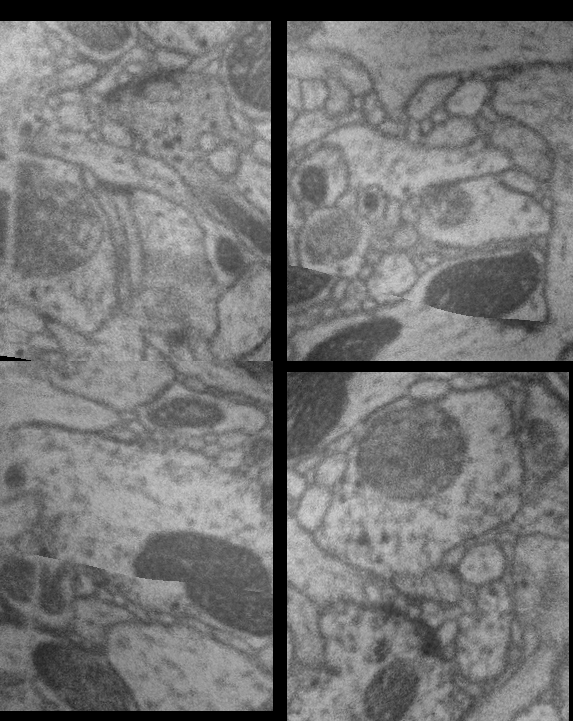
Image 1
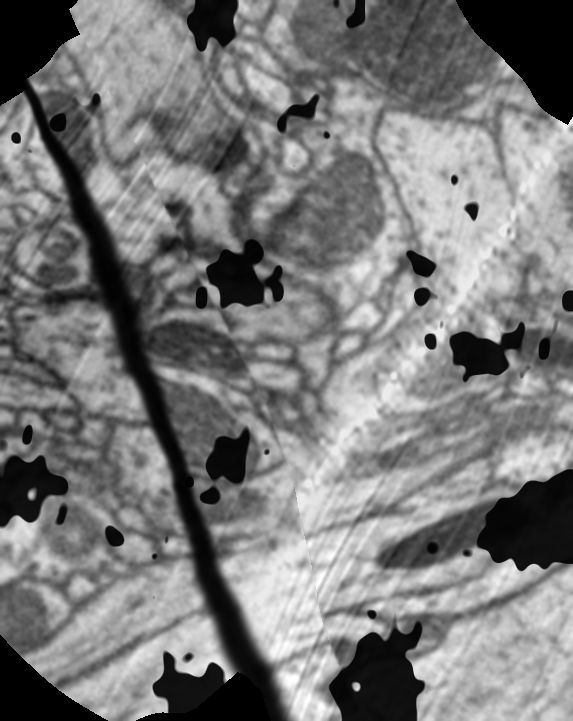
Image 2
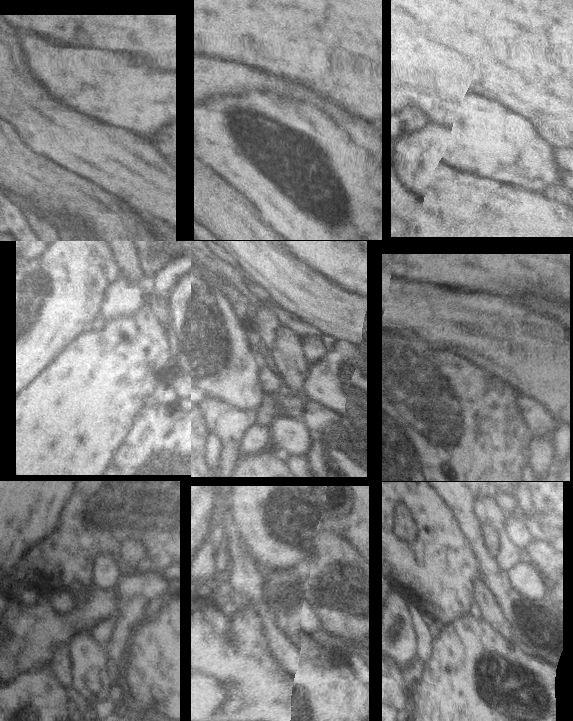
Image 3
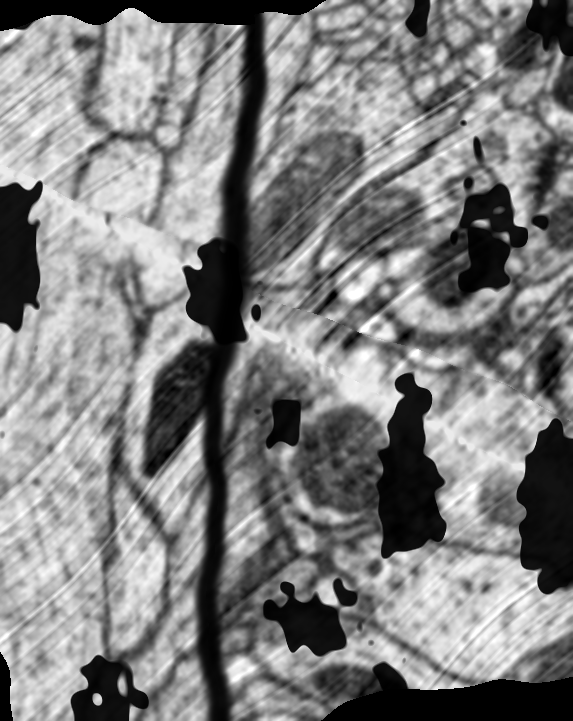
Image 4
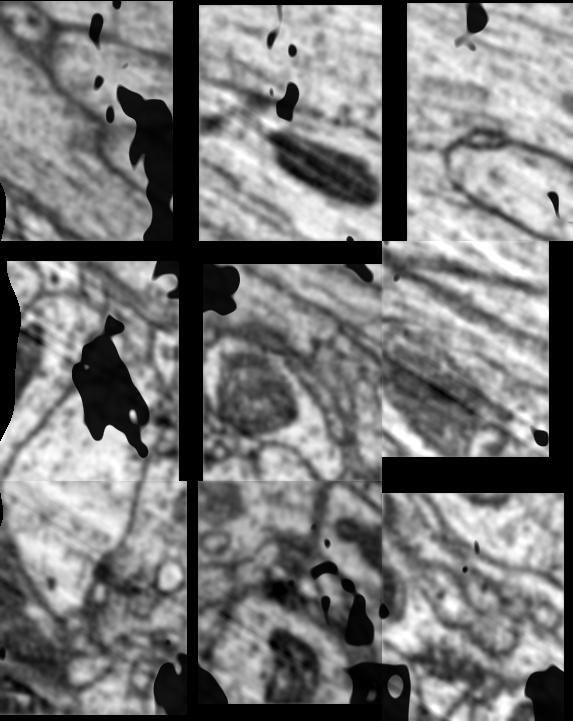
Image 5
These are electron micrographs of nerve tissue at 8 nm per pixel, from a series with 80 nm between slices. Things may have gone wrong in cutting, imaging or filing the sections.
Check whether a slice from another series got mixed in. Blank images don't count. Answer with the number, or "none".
1

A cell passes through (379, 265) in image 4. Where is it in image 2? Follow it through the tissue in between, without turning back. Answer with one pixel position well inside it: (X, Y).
(265, 376)

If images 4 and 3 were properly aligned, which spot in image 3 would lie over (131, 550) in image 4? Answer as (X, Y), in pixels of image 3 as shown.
(124, 88)

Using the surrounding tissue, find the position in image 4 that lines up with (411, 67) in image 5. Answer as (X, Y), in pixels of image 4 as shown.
(60, 387)

